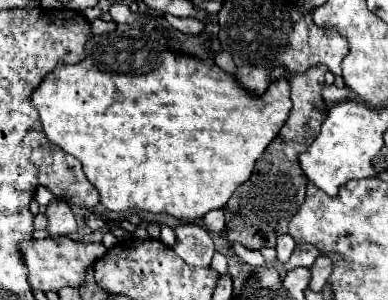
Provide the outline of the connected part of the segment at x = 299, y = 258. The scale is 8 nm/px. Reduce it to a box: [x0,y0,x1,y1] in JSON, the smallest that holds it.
[284,243,320,271]

